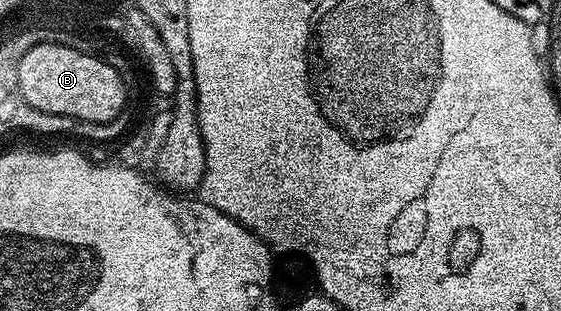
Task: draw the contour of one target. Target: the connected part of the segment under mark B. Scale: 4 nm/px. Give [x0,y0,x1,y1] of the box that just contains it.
[18,42,128,124]

